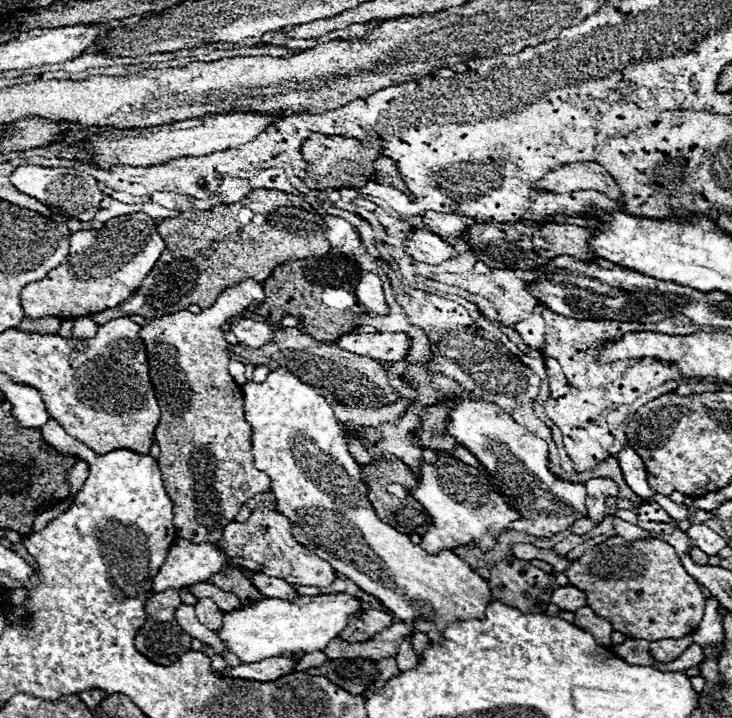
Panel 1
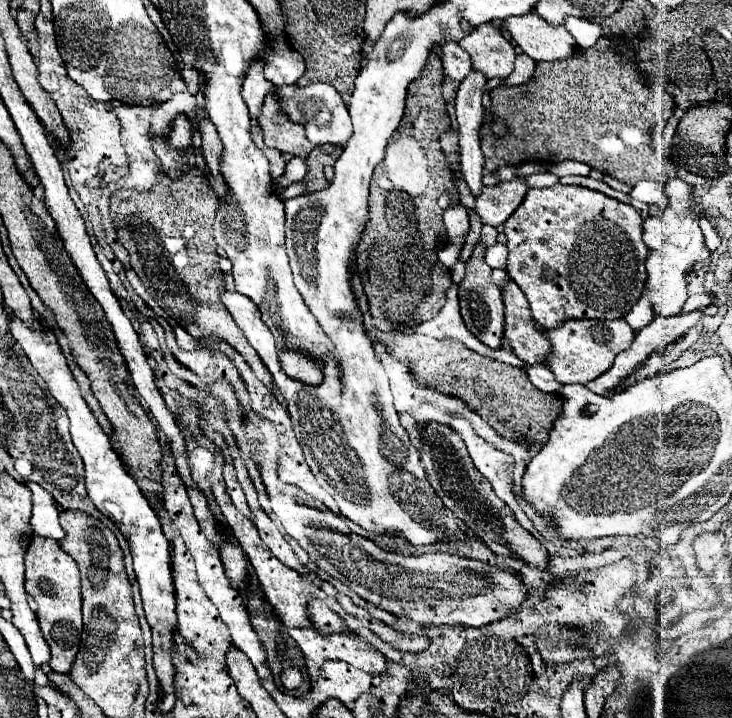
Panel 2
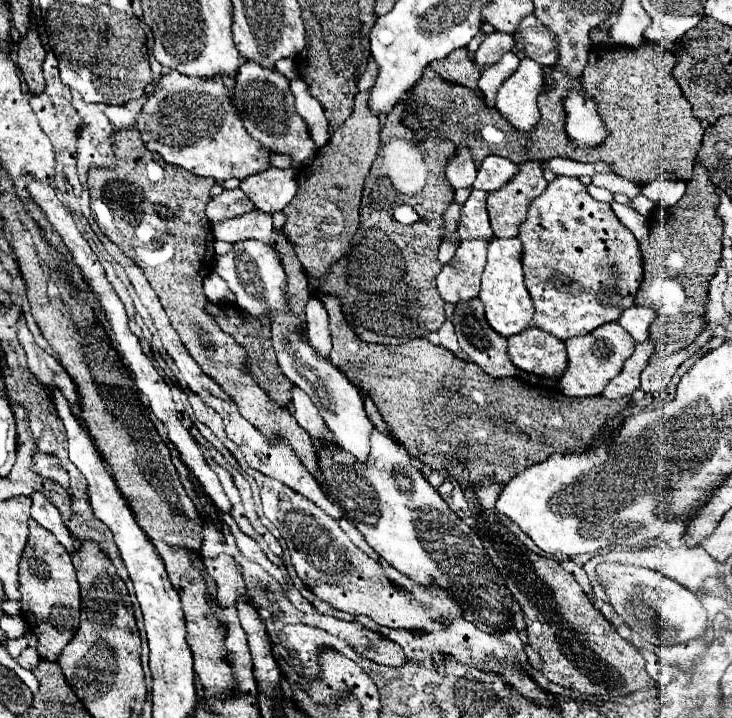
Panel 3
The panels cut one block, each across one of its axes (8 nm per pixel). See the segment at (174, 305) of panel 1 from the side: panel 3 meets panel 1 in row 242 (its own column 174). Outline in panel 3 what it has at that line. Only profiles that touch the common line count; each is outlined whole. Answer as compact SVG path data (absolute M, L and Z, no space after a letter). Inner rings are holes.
M134 126L124 128L124 130L116 130L112 134L112 144L114 144L116 166L114 168L88 168L88 190L90 190L90 198L92 198L92 216L98 224L98 228L126 256L130 256L136 264L142 266L152 290L156 292L166 316L170 318L172 328L178 332L178 336L184 342L184 346L188 348L190 356L202 366L202 370L212 380L216 380L216 384L220 384L224 388L224 392L228 392L232 396L232 400L238 404L238 410L242 412L242 416L248 418L248 422L254 428L258 428L268 442L278 440L278 438L288 440L292 450L296 452L296 456L304 464L304 468L316 478L316 482L320 486L326 486L322 480L322 474L320 474L318 454L316 454L316 448L314 448L310 436L304 432L304 428L298 426L298 422L294 420L294 416L288 410L278 408L264 394L264 390L260 392L258 384L254 382L254 378L250 376L250 372L244 366L244 362L246 362L244 348L236 340L232 340L232 336L222 332L220 326L216 324L216 320L204 308L208 298L204 296L202 282L214 270L214 252L210 252L214 236L208 234L210 222L208 222L204 210L206 210L206 204L210 202L210 190L214 186L214 180L180 170L180 166L168 164L160 154L150 152L144 146L144 142L140 140L138 130Z

